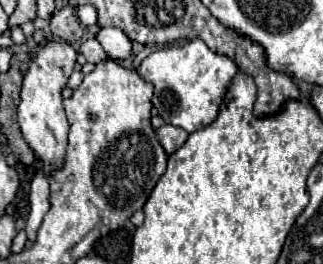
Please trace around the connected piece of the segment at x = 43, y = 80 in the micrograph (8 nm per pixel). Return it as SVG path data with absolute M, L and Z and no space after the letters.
M44 41L36 47L28 63L28 71L24 73L20 105L18 105L18 123L24 135L24 141L32 147L32 151L40 157L42 167L48 175L60 159L64 159L64 147L68 145L68 119L62 107L62 89L68 83L68 77L74 69L78 51L66 41Z

